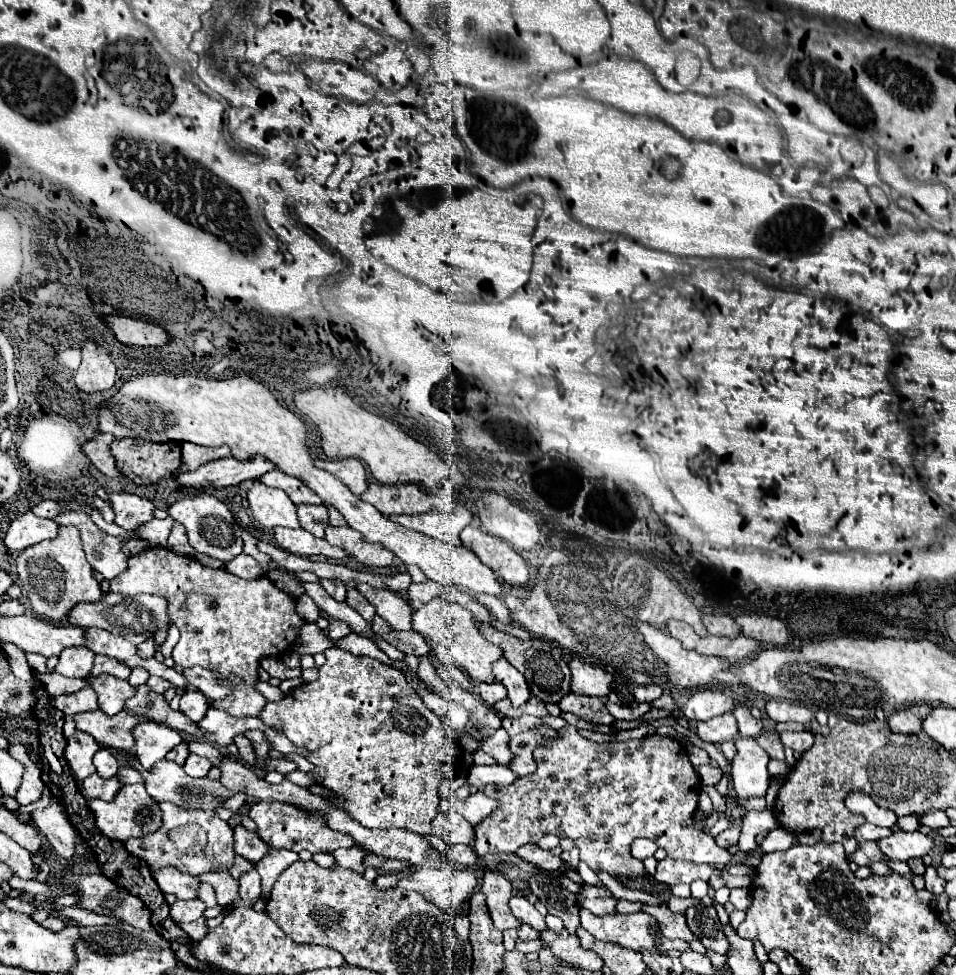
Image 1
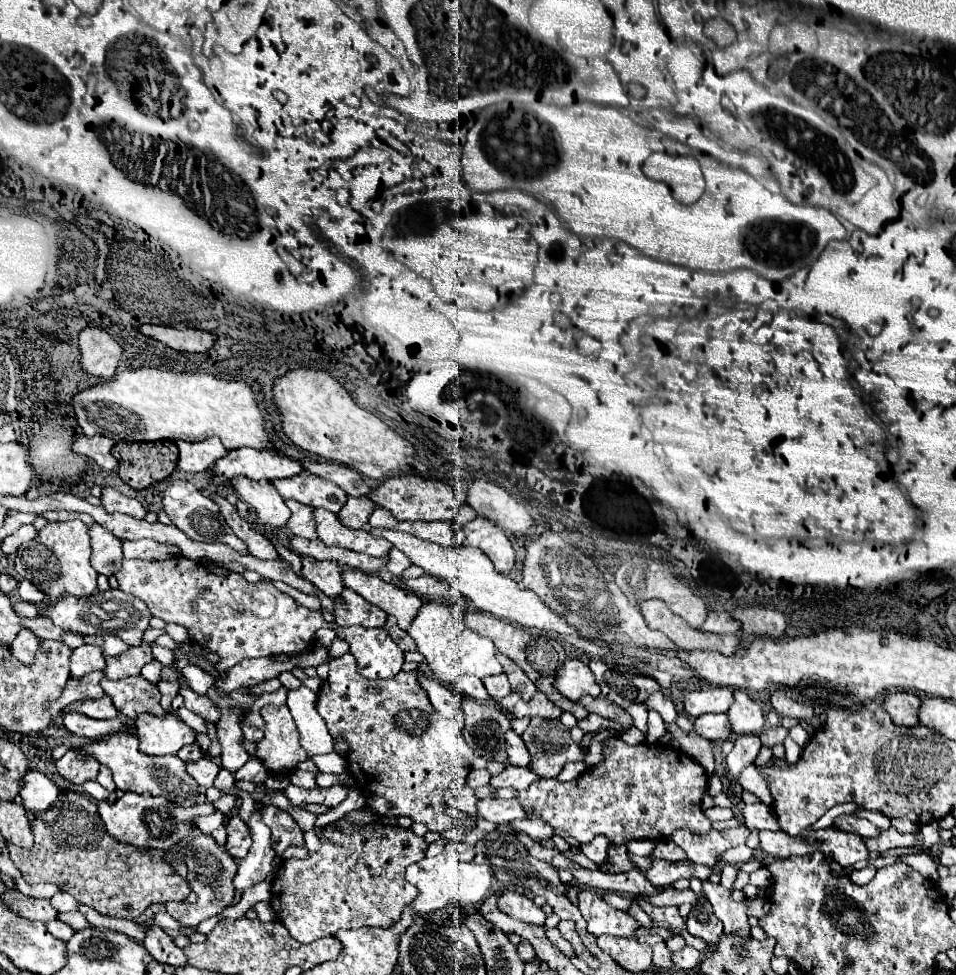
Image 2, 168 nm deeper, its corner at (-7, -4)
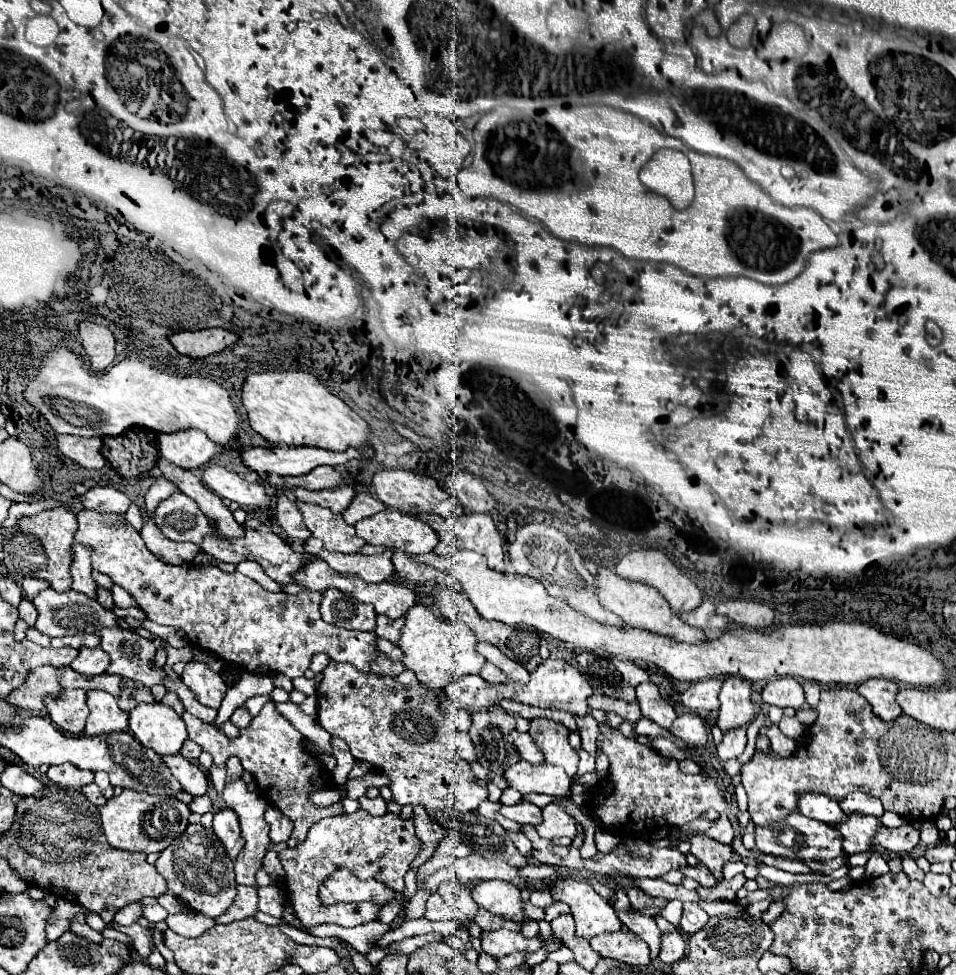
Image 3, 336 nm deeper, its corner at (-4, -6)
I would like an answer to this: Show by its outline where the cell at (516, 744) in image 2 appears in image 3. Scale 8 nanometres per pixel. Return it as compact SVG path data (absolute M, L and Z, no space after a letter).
M514 731L514 733L512 733L512 739L514 739L514 745L518 747L522 759L526 759L526 761L530 761L530 763L544 763L542 751L538 749L538 745L534 745L534 739L530 737L530 733Z

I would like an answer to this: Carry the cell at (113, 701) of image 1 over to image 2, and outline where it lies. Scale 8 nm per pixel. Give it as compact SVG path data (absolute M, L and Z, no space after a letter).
M95 671L91 675L85 675L83 679L69 679L63 695L49 705L49 711L53 717L57 717L69 703L79 699L101 699L105 697L105 691L101 691L101 679L105 677L103 671Z

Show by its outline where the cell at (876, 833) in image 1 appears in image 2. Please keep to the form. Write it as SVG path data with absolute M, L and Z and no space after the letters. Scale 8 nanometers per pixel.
M841 815L841 817L837 817L837 819L835 819L835 825L837 825L841 831L861 835L863 839L869 839L869 837L873 837L873 835L879 835L879 827L875 827L875 825L869 823L867 819L859 819L859 817L851 817L851 815Z

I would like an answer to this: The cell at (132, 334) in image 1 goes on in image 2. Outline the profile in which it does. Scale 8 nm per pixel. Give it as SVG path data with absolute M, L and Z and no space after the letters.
M139 325L139 331L175 351L189 351L189 353L203 353L215 341L215 335L197 329L179 331L175 327L163 327L163 325Z

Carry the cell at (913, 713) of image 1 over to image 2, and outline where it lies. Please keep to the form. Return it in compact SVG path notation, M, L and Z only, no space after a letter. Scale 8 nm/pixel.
M889 693L883 699L883 707L891 715L895 725L905 725L905 727L915 727L919 723L917 711L921 709L921 699L913 693Z

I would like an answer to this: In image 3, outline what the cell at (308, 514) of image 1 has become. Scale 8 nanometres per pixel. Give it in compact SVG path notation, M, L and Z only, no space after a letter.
M286 495L278 497L276 519L278 519L280 527L286 531L286 535L290 539L302 539L302 541L306 541L310 537L310 531L302 523L302 515L300 515L296 503L292 503Z

